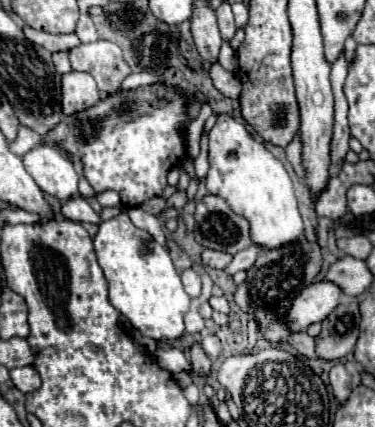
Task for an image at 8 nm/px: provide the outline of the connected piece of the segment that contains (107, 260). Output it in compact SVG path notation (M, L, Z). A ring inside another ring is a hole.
M122 213L98 225L94 251L108 283L108 299L132 327L156 341L170 341L184 333L184 315L188 313L192 299L182 287L168 249L158 245L148 231L138 229L128 215Z

